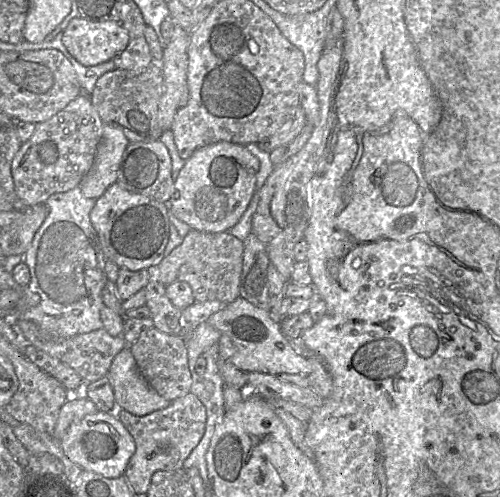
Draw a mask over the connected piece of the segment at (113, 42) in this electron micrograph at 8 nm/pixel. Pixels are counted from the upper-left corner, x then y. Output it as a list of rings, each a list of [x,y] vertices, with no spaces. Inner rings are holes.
[[[73,18],[62,32],[62,42],[69,54],[84,66],[112,60],[128,45],[129,34],[115,21],[90,21]]]

